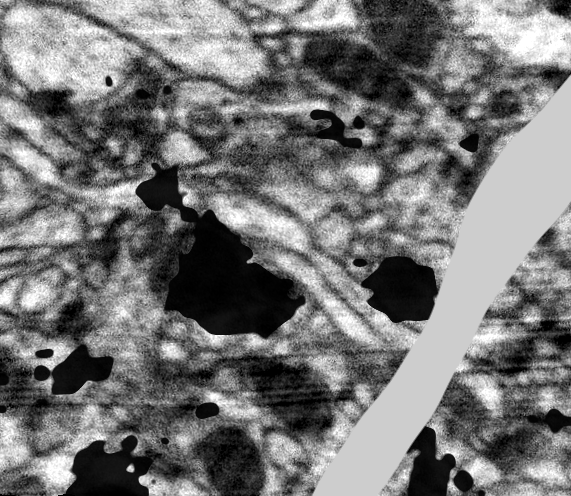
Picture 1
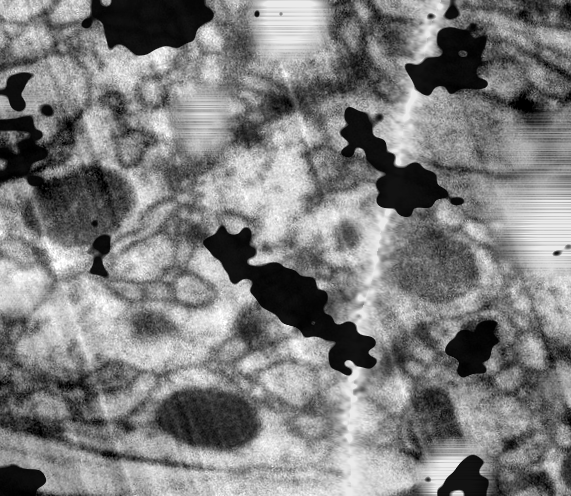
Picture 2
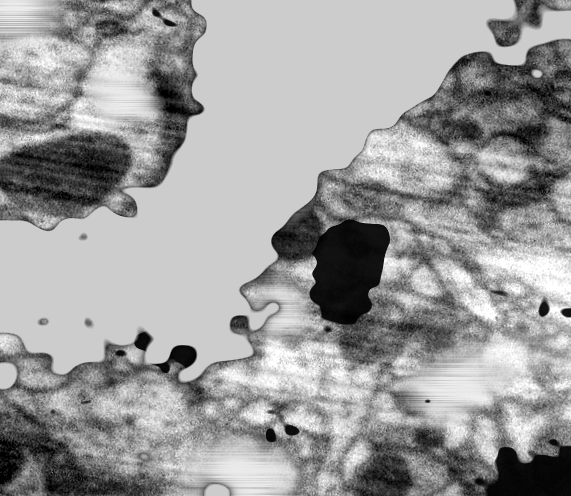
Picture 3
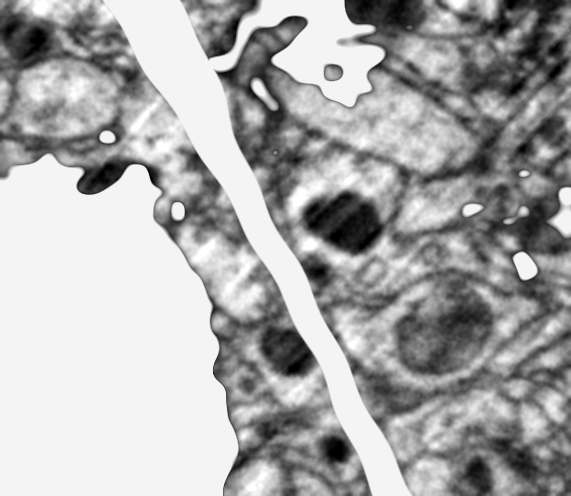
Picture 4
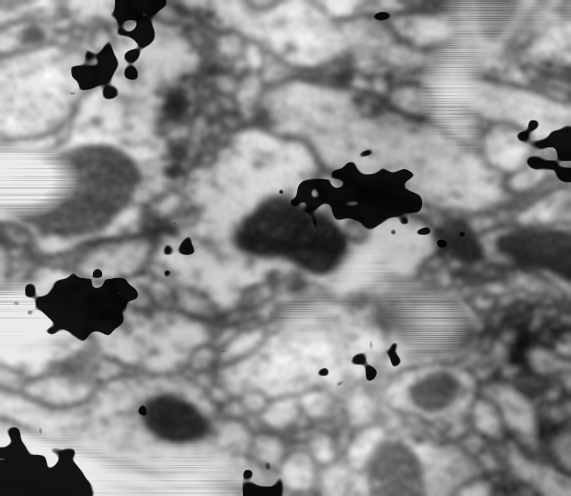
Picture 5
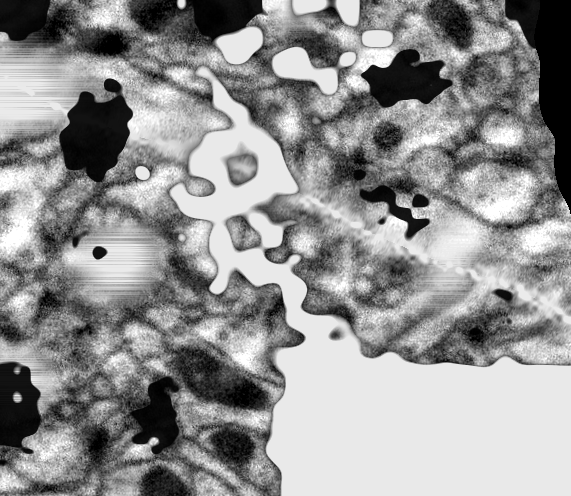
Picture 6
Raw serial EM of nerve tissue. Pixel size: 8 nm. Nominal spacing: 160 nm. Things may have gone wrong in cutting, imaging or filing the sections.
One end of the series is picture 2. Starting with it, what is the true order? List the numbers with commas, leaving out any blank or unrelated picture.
2, 5, 3, 4, 6, 1

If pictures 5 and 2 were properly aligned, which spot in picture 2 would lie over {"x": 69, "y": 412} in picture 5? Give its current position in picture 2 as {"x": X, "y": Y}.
{"x": 108, "y": 424}

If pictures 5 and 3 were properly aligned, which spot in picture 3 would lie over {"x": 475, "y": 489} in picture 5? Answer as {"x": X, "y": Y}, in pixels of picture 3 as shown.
{"x": 446, "y": 494}

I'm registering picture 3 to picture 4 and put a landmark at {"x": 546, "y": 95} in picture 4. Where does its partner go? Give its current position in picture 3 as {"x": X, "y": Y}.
{"x": 466, "y": 94}

